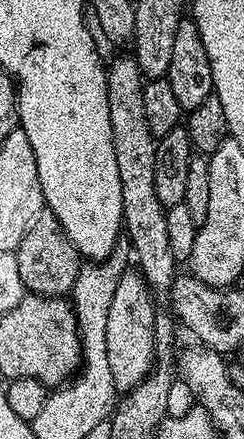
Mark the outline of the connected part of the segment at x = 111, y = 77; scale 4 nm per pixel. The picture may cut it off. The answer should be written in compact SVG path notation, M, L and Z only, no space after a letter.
M126 55L126 57L118 57L114 62L109 62L106 70L106 86L108 87L108 119L112 119L112 151L116 151L116 171L120 175L120 199L122 200L122 224L124 226L125 240L130 242L130 248L133 256L136 258L137 268L140 270L143 277L146 279L147 286L155 294L162 293L162 295L169 294L170 288L174 285L176 276L176 262L170 246L168 244L168 223L166 222L167 206L160 203L160 199L156 196L156 178L152 176L152 171L156 171L156 138L153 131L148 127L148 119L144 116L144 78L138 61L133 55Z

